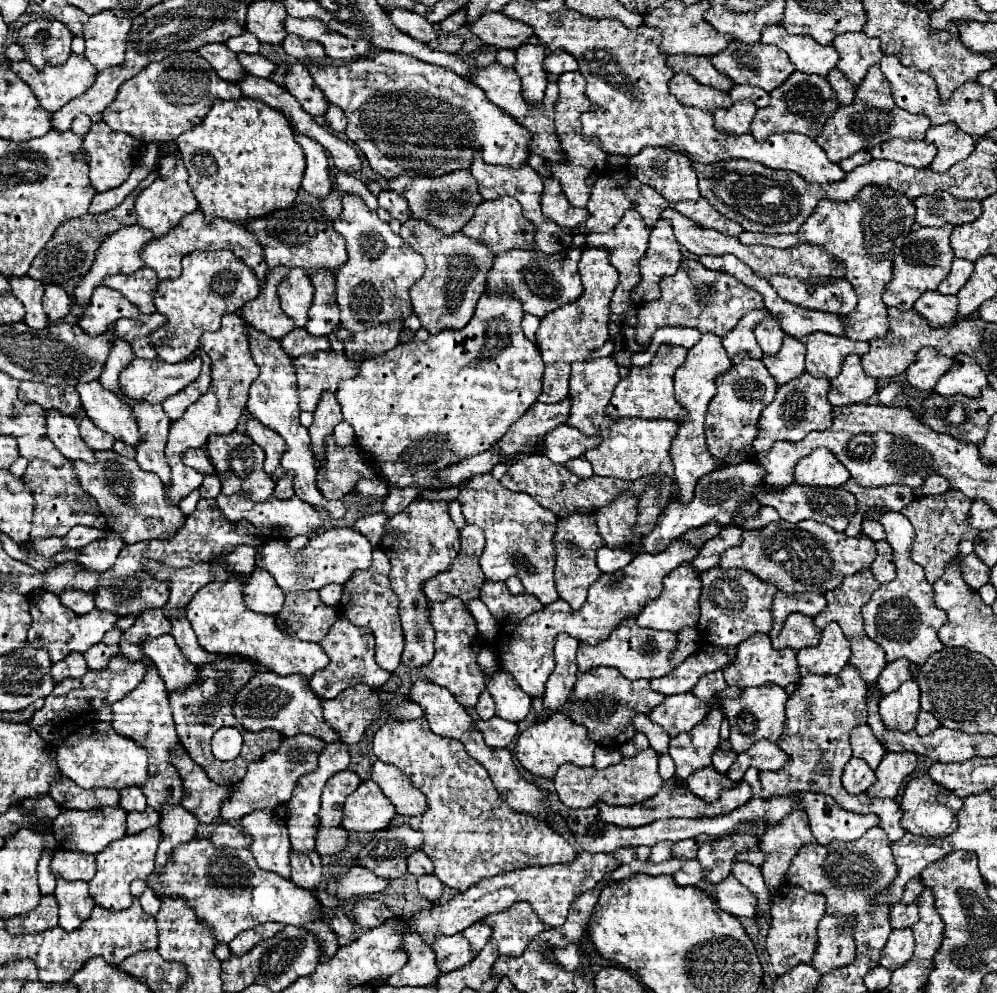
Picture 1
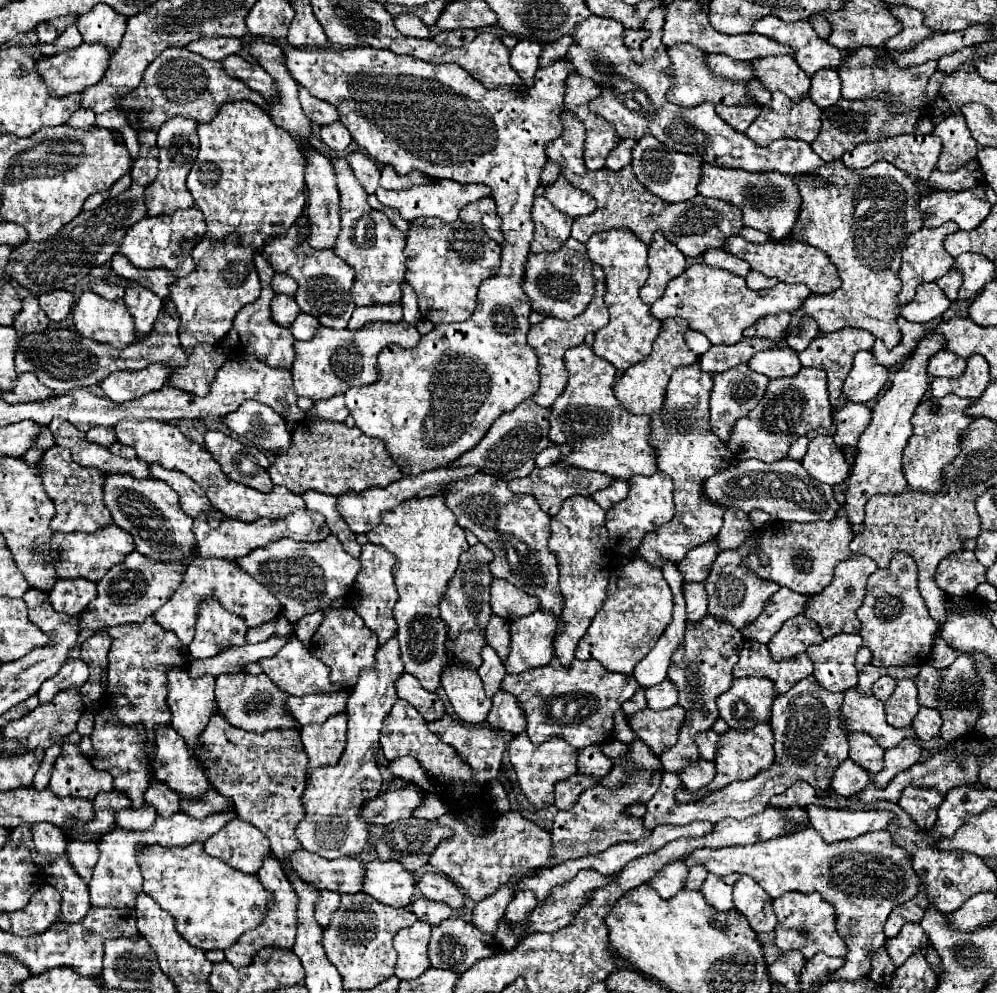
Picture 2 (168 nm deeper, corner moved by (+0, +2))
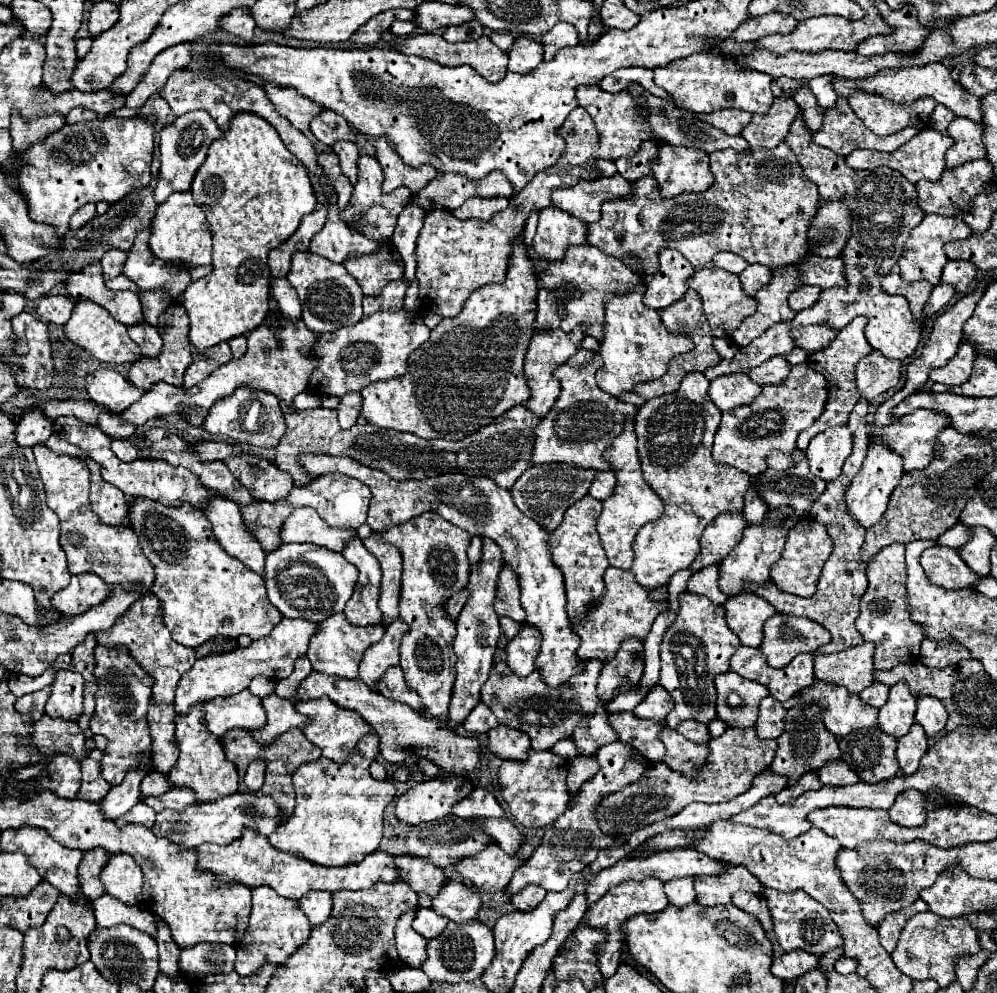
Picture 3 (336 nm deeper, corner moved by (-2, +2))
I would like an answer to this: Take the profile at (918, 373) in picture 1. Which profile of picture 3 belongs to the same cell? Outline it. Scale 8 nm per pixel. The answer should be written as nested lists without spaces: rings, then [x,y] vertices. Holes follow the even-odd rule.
[[[960,343],[958,347],[958,353],[940,369],[932,369],[930,371],[930,379],[936,381],[936,383],[946,383],[946,385],[960,385],[964,381],[968,381],[970,373],[972,373],[972,355],[976,357],[976,353],[972,353],[972,347],[968,343]]]

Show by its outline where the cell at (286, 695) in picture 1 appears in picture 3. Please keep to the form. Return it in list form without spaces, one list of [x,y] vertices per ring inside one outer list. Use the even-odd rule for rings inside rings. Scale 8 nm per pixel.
[[[244,689],[234,697],[216,697],[206,705],[208,729],[214,735],[224,735],[230,729],[252,729],[258,731],[266,725],[266,709],[262,699]]]

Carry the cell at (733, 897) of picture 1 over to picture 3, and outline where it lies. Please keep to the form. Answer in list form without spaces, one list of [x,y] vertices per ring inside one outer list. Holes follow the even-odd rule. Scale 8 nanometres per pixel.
[[[732,867],[722,875],[712,877],[696,877],[696,901],[700,905],[730,905],[732,895],[736,891],[750,891],[760,893],[760,881],[744,867]]]

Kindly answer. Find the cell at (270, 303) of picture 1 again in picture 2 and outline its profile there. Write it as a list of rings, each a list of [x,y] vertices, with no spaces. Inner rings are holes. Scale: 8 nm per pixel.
[[[276,295],[272,299],[272,319],[282,325],[282,327],[288,327],[292,325],[292,321],[298,317],[300,313],[300,307],[296,305],[294,297],[288,297],[288,295]]]

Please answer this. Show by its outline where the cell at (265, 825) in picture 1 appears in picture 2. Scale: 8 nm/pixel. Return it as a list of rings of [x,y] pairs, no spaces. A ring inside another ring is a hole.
[[[268,857],[264,861],[264,867],[258,871],[258,881],[262,881],[264,889],[268,889],[272,893],[272,901],[268,903],[268,911],[262,919],[262,923],[244,933],[232,947],[228,947],[224,953],[226,953],[226,961],[236,965],[236,967],[244,967],[244,965],[250,965],[256,957],[256,953],[264,947],[280,947],[280,949],[292,949],[294,947],[294,939],[296,939],[296,893],[286,877],[286,873],[282,871],[282,867],[278,865],[276,859]]]

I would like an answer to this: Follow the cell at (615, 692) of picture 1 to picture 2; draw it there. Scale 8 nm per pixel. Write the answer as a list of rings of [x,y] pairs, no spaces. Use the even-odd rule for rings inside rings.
[[[554,657],[544,667],[506,675],[500,689],[512,693],[520,701],[530,741],[540,745],[552,737],[564,737],[564,741],[572,747],[584,749],[588,745],[602,745],[608,741],[614,727],[614,713],[640,689],[640,685],[636,685],[632,675],[606,671],[598,661],[574,659],[568,667],[562,667],[562,663]]]

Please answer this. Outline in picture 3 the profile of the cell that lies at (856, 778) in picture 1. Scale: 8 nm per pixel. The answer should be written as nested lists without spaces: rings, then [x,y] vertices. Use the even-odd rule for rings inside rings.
[[[834,761],[830,765],[824,765],[818,771],[820,783],[822,785],[834,785],[834,787],[844,787],[844,785],[854,785],[858,783],[858,775],[844,763],[844,761]]]

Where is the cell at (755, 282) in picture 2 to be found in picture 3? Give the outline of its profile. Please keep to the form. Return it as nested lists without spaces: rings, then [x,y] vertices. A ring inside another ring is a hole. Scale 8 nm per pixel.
[[[750,265],[744,273],[740,273],[740,281],[744,291],[754,297],[762,287],[766,287],[772,279],[772,271],[764,265]]]

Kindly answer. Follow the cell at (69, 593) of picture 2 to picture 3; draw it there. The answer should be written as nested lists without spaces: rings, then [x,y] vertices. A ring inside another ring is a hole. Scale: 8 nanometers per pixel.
[[[96,573],[72,575],[72,581],[52,597],[52,607],[62,615],[74,617],[90,607],[102,603],[110,595],[110,585],[106,585]]]

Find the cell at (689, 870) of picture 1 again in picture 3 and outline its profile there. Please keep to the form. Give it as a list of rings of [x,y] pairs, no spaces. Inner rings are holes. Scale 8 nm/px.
[[[648,877],[648,879],[642,879],[642,881],[626,881],[622,885],[618,885],[616,889],[612,889],[610,893],[606,893],[602,899],[598,899],[584,915],[582,923],[588,923],[592,927],[598,927],[598,929],[606,929],[608,931],[608,939],[602,947],[602,951],[598,953],[598,963],[600,963],[600,969],[602,969],[602,975],[604,977],[610,977],[616,973],[618,969],[618,959],[620,959],[620,947],[622,947],[622,923],[632,917],[632,915],[638,915],[638,913],[656,913],[660,909],[664,909],[668,905],[668,897],[664,893],[664,883],[660,879],[654,879],[654,877]]]

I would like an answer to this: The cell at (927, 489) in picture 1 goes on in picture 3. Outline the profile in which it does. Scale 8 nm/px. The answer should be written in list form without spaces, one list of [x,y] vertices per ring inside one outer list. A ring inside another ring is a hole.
[[[916,409],[884,429],[886,441],[896,453],[904,455],[904,471],[926,469],[936,457],[938,433],[950,425],[950,417],[930,409]]]

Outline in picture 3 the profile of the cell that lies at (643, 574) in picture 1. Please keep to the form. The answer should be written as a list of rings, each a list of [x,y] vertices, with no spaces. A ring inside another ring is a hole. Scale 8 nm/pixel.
[[[522,623],[516,637],[508,643],[508,665],[518,677],[526,677],[536,669],[536,657],[540,653],[540,631],[530,625]]]

